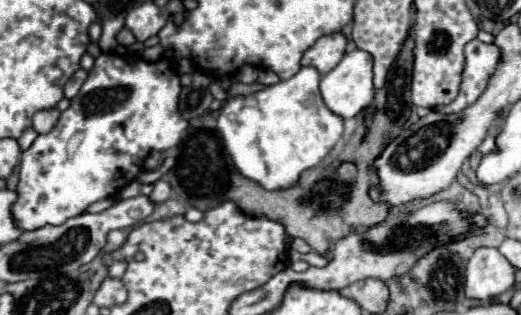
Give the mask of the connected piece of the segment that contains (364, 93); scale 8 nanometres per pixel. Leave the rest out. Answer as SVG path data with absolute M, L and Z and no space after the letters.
M353 50L353 52L345 54L343 60L329 74L325 74L321 78L319 90L321 90L323 102L327 104L327 108L333 114L337 114L341 118L357 116L363 108L367 108L373 102L373 94L375 94L375 88L373 88L373 58L371 58L371 54L367 54L363 50Z

